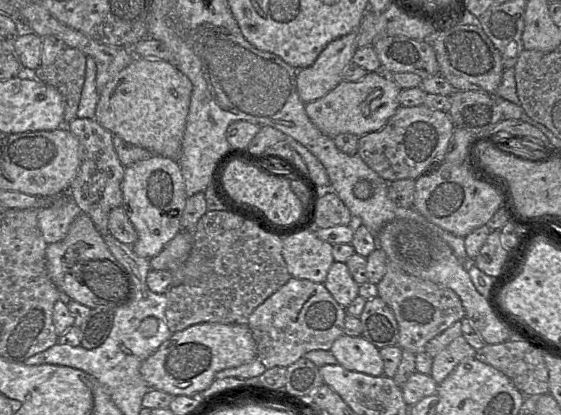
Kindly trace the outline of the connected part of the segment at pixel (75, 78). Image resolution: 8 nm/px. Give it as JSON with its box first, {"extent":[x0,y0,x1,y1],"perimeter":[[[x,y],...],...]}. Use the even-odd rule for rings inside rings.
{"extent":[33,47,86,122],"perimeter":[[[65,47],[50,65],[42,65],[33,72],[35,78],[56,88],[64,99],[64,122],[77,117],[86,73],[86,55],[79,49]]]}

